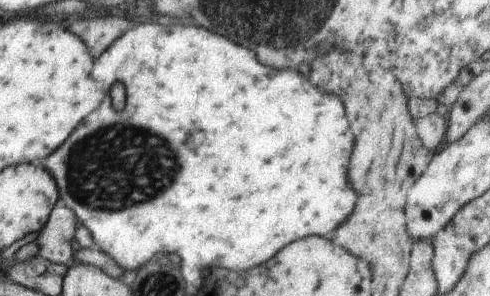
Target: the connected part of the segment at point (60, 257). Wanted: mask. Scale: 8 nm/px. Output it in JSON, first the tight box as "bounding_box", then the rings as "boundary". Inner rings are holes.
{"bounding_box":[34,201,76,264],"boundary":[[[58,201],[45,227],[34,240],[39,247],[37,255],[54,264],[72,263],[74,251],[71,248],[71,241],[76,236],[75,221],[75,212]]]}

